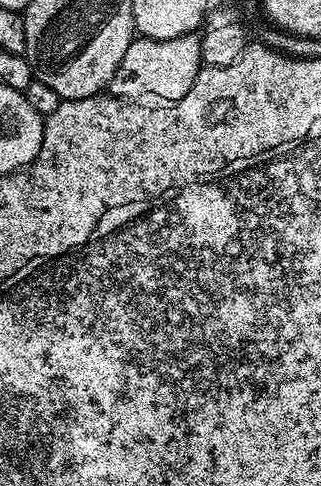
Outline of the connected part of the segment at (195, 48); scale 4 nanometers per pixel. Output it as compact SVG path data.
M191 34L171 40L153 40L147 36L138 36L128 46L116 74L112 74L108 92L119 100L137 101L139 98L159 96L162 99L159 101L173 102L184 98L184 94L192 90L203 67L202 42L197 35Z

